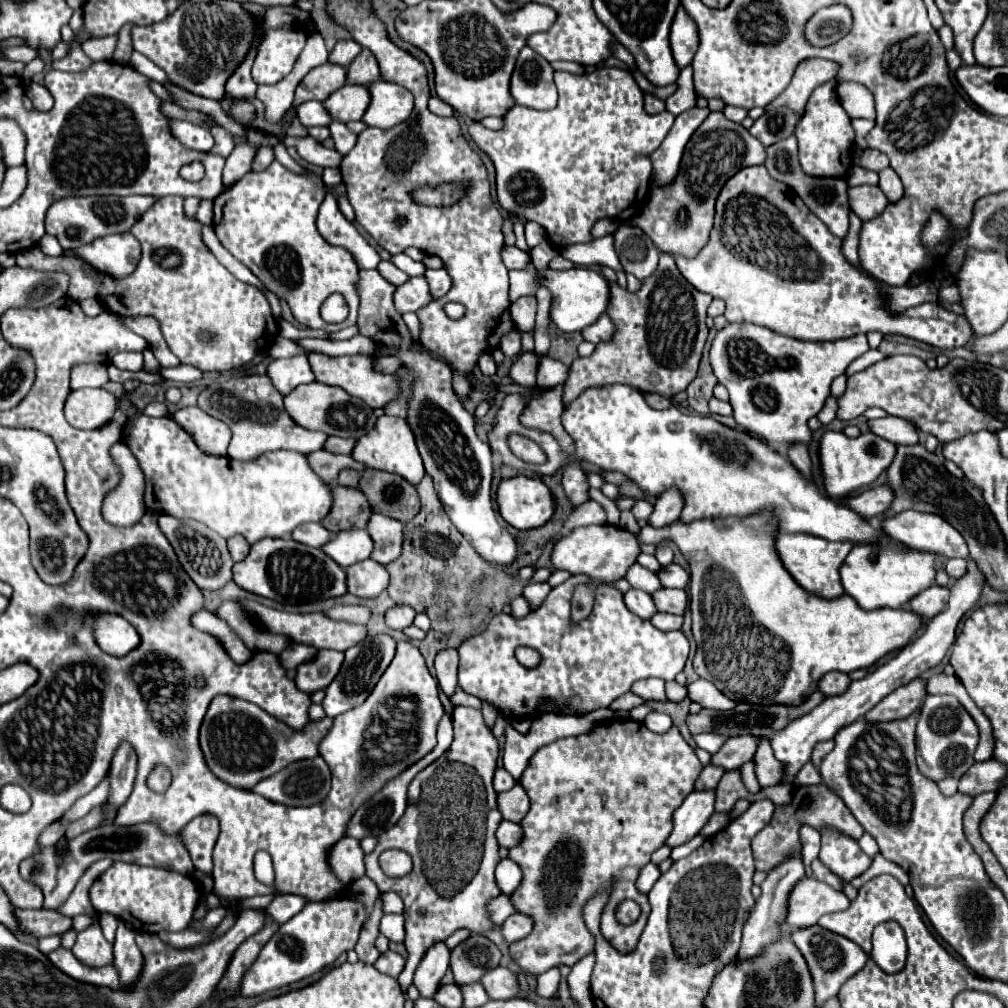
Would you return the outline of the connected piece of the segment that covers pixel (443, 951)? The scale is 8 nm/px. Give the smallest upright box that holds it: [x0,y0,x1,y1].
[414,942,450,998]

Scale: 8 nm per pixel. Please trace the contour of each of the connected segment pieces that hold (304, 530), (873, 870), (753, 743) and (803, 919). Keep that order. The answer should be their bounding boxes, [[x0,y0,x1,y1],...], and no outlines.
[[292,524,332,548],[850,854,908,889],[712,736,758,770],[788,878,850,930]]

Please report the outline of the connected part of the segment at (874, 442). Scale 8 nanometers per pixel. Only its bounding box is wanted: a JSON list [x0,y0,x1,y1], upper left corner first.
[820,432,896,500]

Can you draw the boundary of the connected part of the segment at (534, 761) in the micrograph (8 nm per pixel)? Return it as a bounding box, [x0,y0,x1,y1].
[510,720,702,976]

